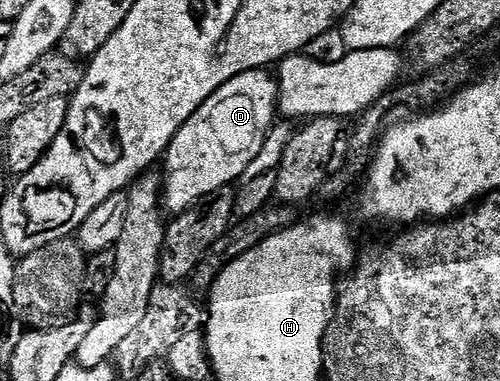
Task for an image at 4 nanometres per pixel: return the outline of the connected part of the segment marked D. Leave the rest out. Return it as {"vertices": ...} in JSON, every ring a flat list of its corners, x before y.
{"vertices":[[255,69,234,76,229,82,223,83,187,119,185,126,181,126,181,130,177,130,177,134,171,140,171,145,167,147,165,153,167,177,164,175,161,180,161,204,166,211,168,208,171,214,184,212,206,195,234,185,242,177,249,162,261,152,263,140,277,120,278,81,272,76,272,73,271,76,269,73,270,71,266,69]]}

